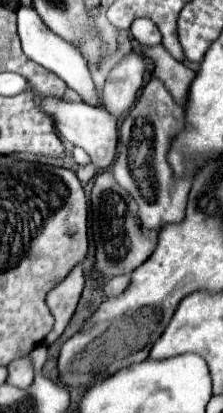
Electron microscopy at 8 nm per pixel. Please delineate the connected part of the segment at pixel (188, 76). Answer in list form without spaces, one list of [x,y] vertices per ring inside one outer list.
[[[162,45],[142,47],[142,49],[144,49],[144,55],[150,57],[156,65],[154,75],[164,81],[164,85],[168,87],[172,97],[178,101],[178,105],[184,105],[190,81],[194,79],[194,71],[184,67],[180,61],[172,59],[172,55]]]

